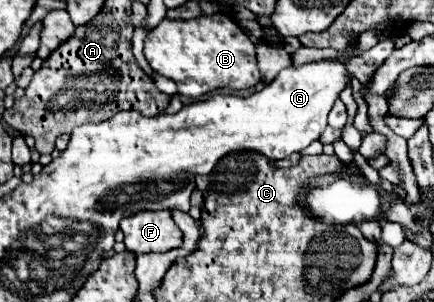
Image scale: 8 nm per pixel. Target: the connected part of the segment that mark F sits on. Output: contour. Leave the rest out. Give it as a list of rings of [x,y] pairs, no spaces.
[[[138,211],[122,219],[120,229],[126,249],[136,255],[166,253],[182,245],[182,231],[170,211]]]

